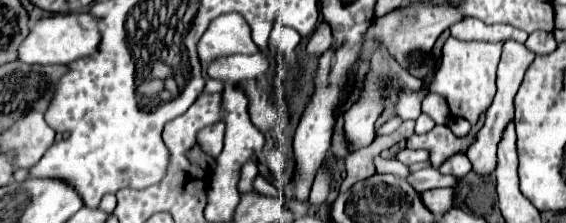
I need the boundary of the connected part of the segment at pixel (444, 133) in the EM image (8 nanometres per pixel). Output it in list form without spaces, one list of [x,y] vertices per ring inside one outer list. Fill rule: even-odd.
[[[480,115],[480,123],[470,129],[466,137],[456,137],[446,125],[436,125],[430,133],[424,135],[412,135],[406,139],[406,149],[424,149],[428,151],[428,163],[438,169],[448,157],[466,153],[472,145],[472,139],[476,139],[476,131],[480,131],[480,125],[484,125],[484,115]]]

